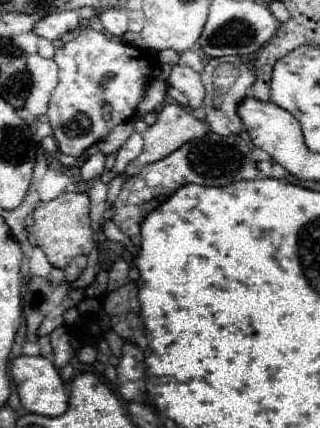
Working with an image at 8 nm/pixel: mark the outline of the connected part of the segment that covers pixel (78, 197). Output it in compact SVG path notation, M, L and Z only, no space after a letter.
M67 192L49 202L43 202L33 210L33 224L27 232L37 240L37 246L45 252L47 260L55 268L65 268L71 258L79 254L89 254L93 250L93 230L89 226L89 198L87 194Z

